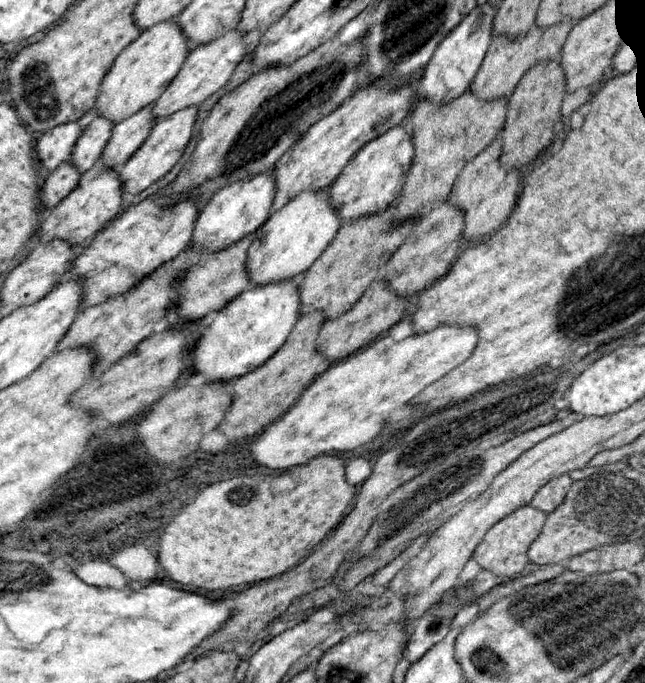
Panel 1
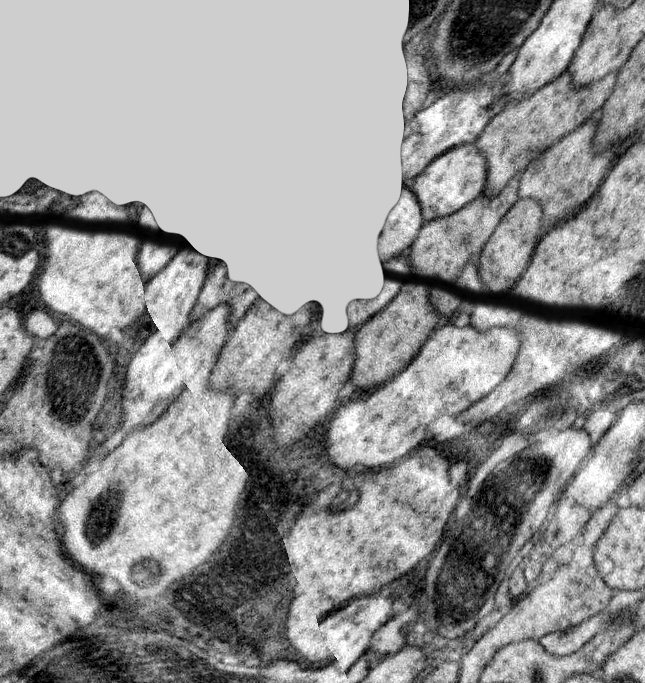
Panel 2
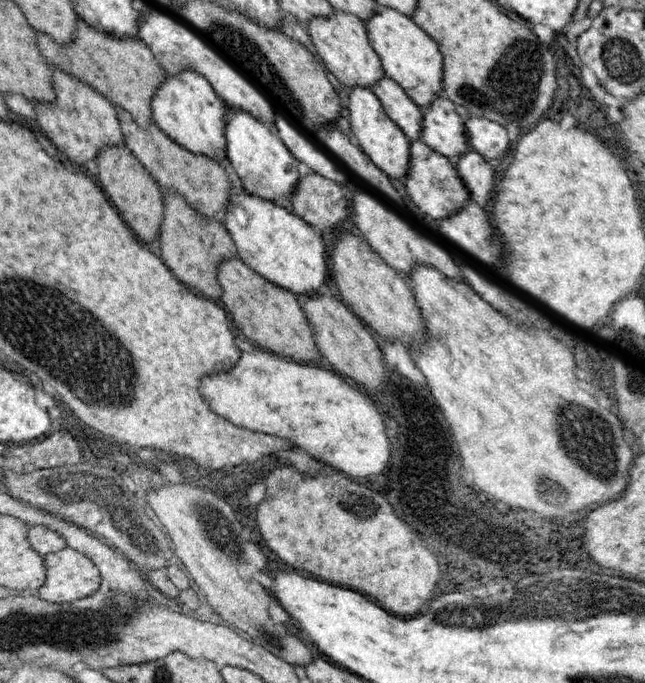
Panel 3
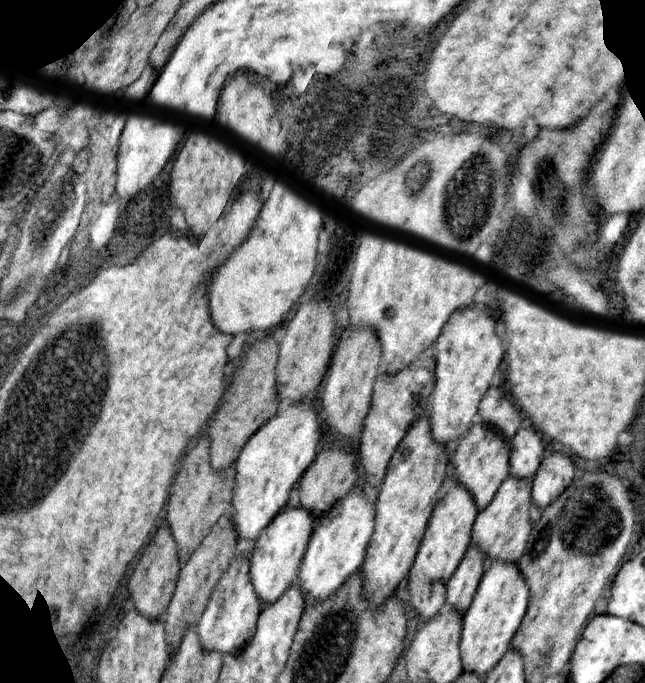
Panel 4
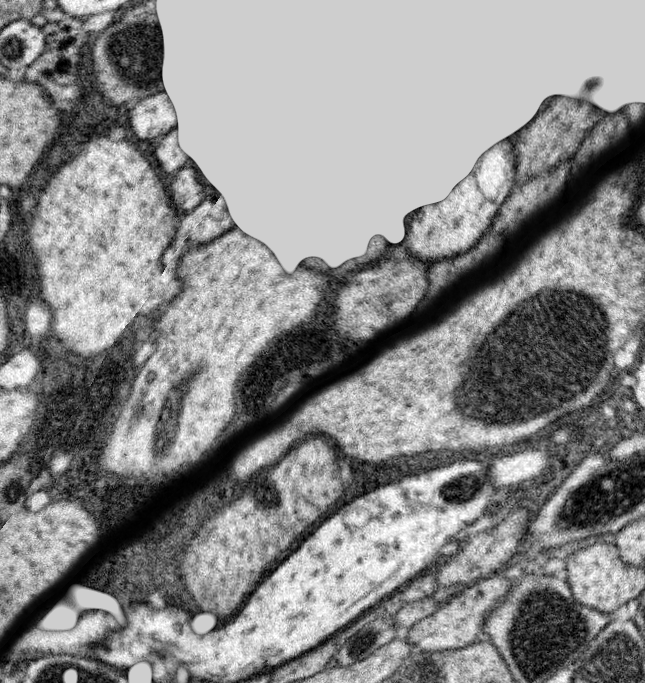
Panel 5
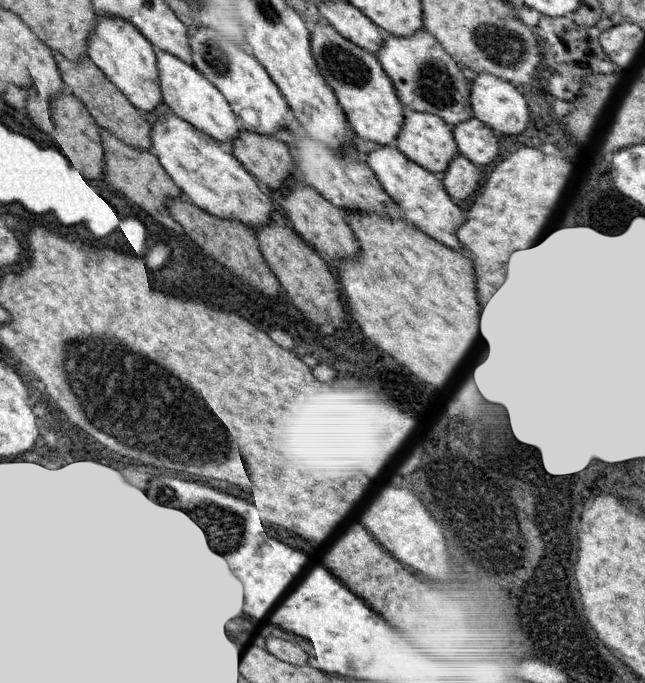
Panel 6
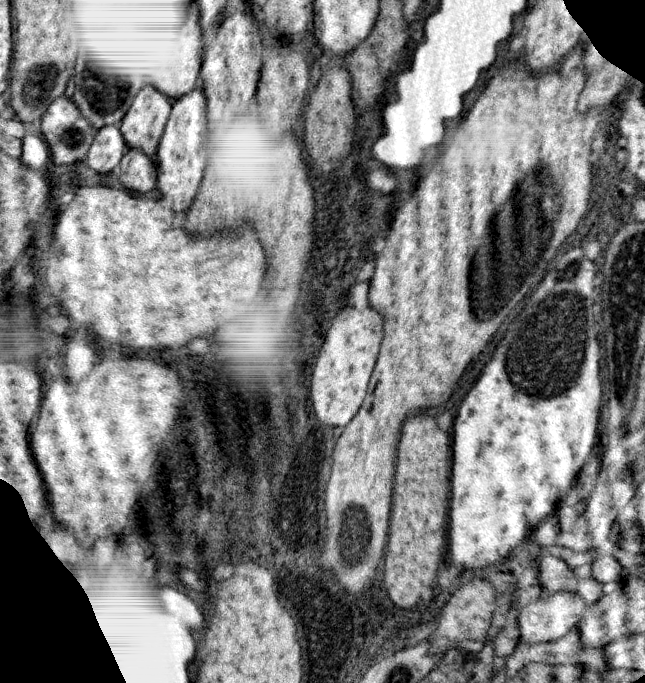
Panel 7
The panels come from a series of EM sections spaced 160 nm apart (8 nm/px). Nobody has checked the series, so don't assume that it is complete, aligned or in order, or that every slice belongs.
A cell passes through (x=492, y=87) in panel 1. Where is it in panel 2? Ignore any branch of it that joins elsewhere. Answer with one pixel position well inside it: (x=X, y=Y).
(x=606, y=46)

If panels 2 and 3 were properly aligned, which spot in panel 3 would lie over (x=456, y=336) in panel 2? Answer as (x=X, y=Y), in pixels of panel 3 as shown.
(x=229, y=351)

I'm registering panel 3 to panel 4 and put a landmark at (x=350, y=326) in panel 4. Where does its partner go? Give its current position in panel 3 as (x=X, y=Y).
(x=370, y=299)

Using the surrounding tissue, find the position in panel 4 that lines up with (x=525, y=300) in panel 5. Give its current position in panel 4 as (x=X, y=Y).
(x=89, y=438)

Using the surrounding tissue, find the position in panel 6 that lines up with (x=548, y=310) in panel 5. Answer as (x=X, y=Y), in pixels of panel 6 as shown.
(x=91, y=337)

